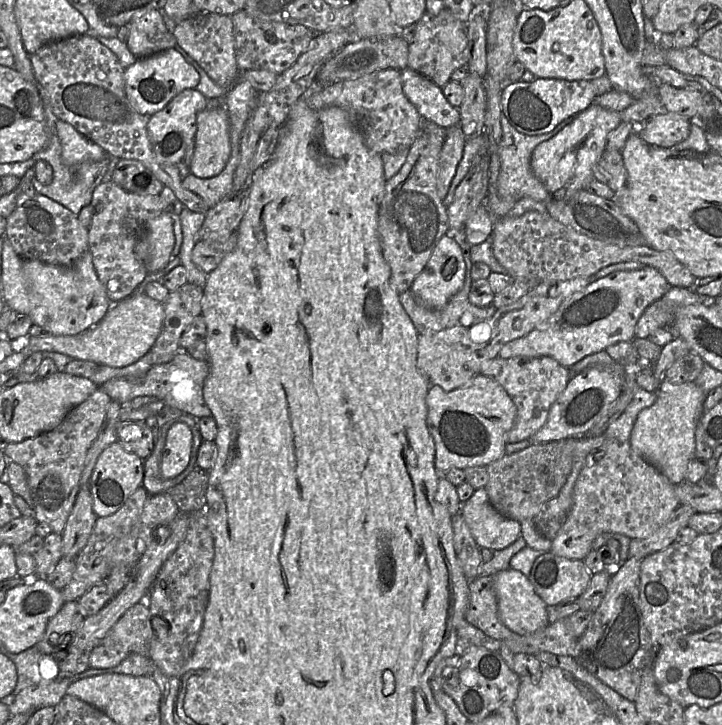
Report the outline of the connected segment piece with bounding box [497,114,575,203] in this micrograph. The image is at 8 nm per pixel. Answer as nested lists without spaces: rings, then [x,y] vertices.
[[[504,114],[501,115],[500,123],[502,138],[498,149],[501,159],[501,168],[497,180],[498,196],[500,198],[512,198],[515,199],[515,201],[518,201],[522,198],[529,197],[543,203],[546,203],[550,199],[551,195],[545,189],[542,182],[534,175],[531,169],[531,155],[537,145],[552,138],[574,118],[574,116],[566,118],[548,133],[540,135],[526,135],[516,130],[509,123]]]

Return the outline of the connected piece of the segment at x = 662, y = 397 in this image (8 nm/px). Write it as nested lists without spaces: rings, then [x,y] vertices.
[[[664,380],[655,403],[637,416],[630,435],[632,449],[674,485],[685,482],[689,462],[695,458],[695,430],[704,414],[706,394],[695,382],[672,384]]]

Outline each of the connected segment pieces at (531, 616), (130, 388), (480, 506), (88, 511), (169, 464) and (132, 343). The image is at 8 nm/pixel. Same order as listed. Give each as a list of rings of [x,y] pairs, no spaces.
[[[508,568],[494,576],[501,622],[518,635],[531,635],[548,624],[548,607],[523,573]]]
[[[178,349],[169,362],[152,366],[143,377],[113,378],[105,382],[100,388],[111,400],[117,401],[121,406],[136,397],[150,396],[199,419],[212,416],[212,412],[203,397],[204,382],[208,373],[209,364],[207,361],[193,358],[186,349]]]
[[[484,487],[474,490],[472,496],[462,503],[461,512],[476,544],[480,548],[487,548],[492,551],[502,550],[521,537],[520,523],[499,514],[490,504]]]
[[[81,487],[62,533],[62,557],[76,558],[80,554],[87,544],[96,519],[97,516],[92,510],[92,495],[90,489],[89,487]]]
[[[174,423],[167,432],[160,462],[160,472],[164,479],[173,479],[188,466],[191,456],[192,433],[187,424]]]
[[[133,293],[114,303],[101,321],[89,330],[68,336],[29,336],[24,343],[19,344],[19,351],[26,357],[37,351],[58,352],[72,359],[89,360],[98,365],[125,367],[138,361],[151,349],[160,333],[163,319],[164,309],[161,302],[145,293]]]

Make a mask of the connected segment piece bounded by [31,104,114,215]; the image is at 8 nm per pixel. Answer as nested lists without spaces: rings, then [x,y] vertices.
[[[50,104],[46,105],[45,114],[47,117],[48,142],[43,150],[32,157],[35,157],[36,161],[44,160],[52,166],[53,180],[49,185],[44,185],[34,177],[31,182],[39,194],[51,198],[78,215],[83,207],[91,204],[93,192],[103,182],[103,176],[107,171],[111,157],[114,156],[108,156],[101,161],[84,161],[75,167],[67,166],[62,158],[62,146],[57,135],[56,119]]]

